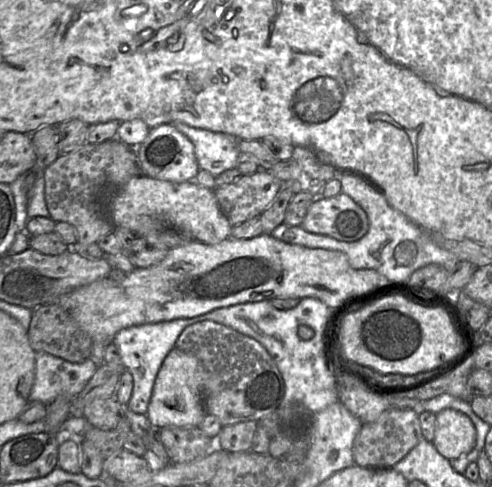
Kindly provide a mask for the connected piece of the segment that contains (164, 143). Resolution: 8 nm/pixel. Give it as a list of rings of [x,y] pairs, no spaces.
[[[160,124],[151,128],[146,139],[136,148],[140,175],[176,183],[194,181],[200,168],[196,160],[194,145],[172,124]]]

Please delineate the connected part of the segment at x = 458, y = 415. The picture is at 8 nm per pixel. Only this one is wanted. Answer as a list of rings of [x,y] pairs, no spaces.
[[[445,408],[436,414],[434,439],[436,450],[448,460],[466,455],[475,446],[476,429],[463,412]]]

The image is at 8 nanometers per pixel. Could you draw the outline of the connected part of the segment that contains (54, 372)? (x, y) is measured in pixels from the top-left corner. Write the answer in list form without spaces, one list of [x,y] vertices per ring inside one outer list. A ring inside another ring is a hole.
[[[43,351],[35,352],[35,377],[29,401],[48,405],[60,395],[74,398],[83,390],[97,368],[91,358],[81,363],[72,363]]]

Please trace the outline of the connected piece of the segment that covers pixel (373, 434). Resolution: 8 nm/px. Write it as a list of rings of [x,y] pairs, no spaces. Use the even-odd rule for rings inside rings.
[[[391,407],[373,422],[362,425],[353,444],[354,464],[363,468],[392,468],[415,447],[422,436],[418,414]]]

